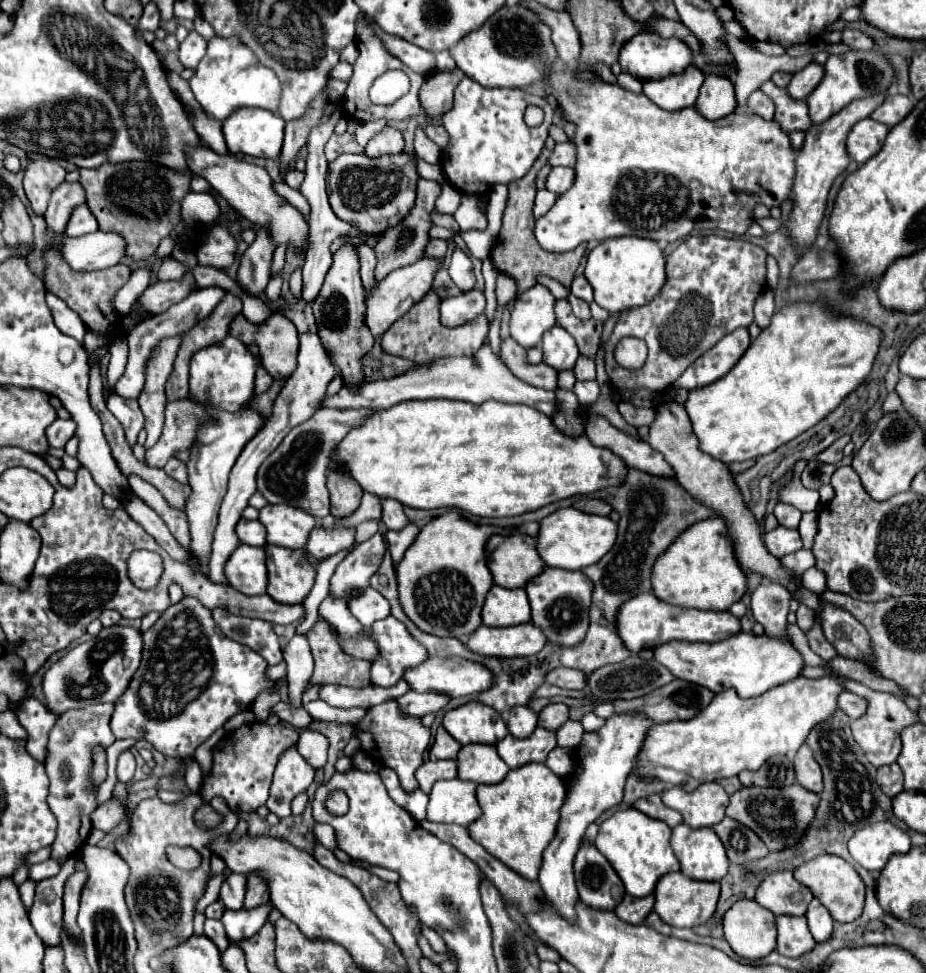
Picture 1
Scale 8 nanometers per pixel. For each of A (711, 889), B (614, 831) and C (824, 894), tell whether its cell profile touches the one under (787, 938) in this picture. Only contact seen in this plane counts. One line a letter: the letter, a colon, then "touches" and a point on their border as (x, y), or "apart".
A: apart
B: apart
C: apart

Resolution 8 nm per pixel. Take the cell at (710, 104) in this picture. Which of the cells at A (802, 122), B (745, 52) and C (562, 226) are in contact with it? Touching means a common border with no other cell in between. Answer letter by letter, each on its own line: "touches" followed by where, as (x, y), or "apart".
A: apart
B: touches (735, 94)
C: touches (713, 119)

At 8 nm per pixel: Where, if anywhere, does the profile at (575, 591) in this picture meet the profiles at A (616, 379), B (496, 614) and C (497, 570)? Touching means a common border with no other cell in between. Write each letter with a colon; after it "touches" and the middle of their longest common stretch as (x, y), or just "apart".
A: apart
B: touches (528, 602)
C: touches (535, 576)

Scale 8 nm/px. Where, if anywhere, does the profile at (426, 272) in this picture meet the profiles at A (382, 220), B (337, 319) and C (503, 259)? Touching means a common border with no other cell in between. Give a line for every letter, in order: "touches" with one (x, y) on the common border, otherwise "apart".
A: apart
B: touches (364, 320)
C: apart

